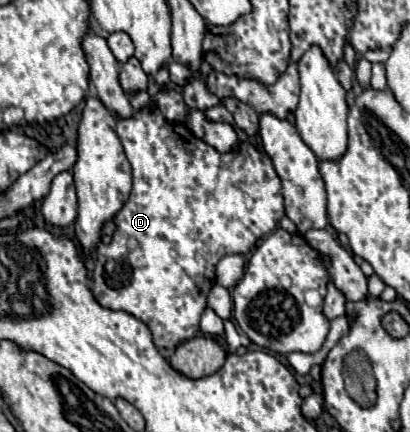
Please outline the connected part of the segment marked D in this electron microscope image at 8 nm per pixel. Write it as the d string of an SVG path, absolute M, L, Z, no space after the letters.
M155 103L135 111L129 119L115 117L115 121L117 135L133 169L133 187L129 201L113 217L115 231L111 243L97 245L91 291L103 307L127 311L147 323L153 333L153 343L159 349L175 349L199 333L199 317L213 285L209 275L215 273L217 261L227 253L247 255L285 215L281 179L269 155L255 145L239 141L237 151L219 153L195 137L183 123L167 121Z

